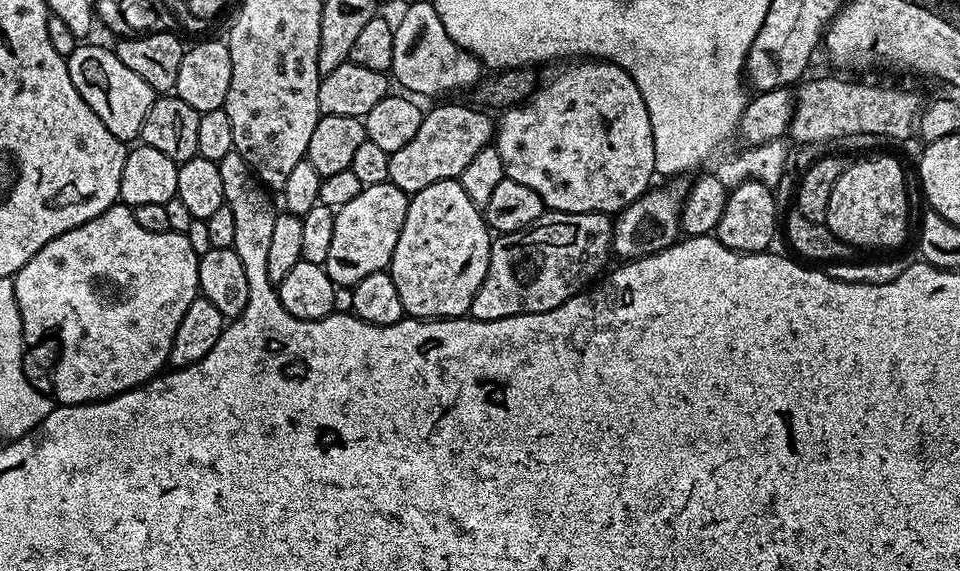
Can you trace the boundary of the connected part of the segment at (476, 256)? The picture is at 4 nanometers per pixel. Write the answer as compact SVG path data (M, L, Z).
M459 179L434 182L426 186L426 190L411 193L406 222L402 222L402 234L398 234L398 246L394 246L390 265L394 286L398 286L405 313L418 320L463 317L471 309L474 294L478 294L486 278L493 239L481 209L476 208L470 198L466 198L466 190L462 190Z

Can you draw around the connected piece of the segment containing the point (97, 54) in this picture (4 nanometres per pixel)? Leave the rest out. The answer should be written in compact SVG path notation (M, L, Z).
M81 43L66 57L70 82L74 82L74 90L82 94L86 106L90 106L90 110L94 110L98 118L102 118L102 126L106 126L106 130L110 130L114 138L125 142L131 142L132 139L135 141L154 99L152 87L142 82L142 78L138 78L134 70L122 66L111 47L99 48L92 43Z

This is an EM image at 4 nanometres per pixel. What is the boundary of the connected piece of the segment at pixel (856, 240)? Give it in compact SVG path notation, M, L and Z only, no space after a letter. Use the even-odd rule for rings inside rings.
M872 156L869 160L858 161L857 164L849 163L842 178L834 182L834 190L830 190L830 206L826 210L824 223L840 241L853 249L899 249L896 247L908 236L908 192L904 189L903 166L892 156Z

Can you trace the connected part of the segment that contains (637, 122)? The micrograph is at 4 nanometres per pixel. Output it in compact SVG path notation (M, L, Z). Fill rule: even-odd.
M588 58L583 62L572 62L569 68L561 70L557 76L541 83L536 91L523 104L505 108L499 113L498 123L494 128L494 146L502 158L505 177L514 182L522 182L522 186L530 186L538 198L542 198L545 209L553 212L602 212L618 214L628 204L633 204L642 193L647 192L656 176L656 147L654 134L650 130L650 114L646 110L646 102L642 102L642 94L638 86L630 78L625 68L619 68L611 62L601 62L596 58Z

